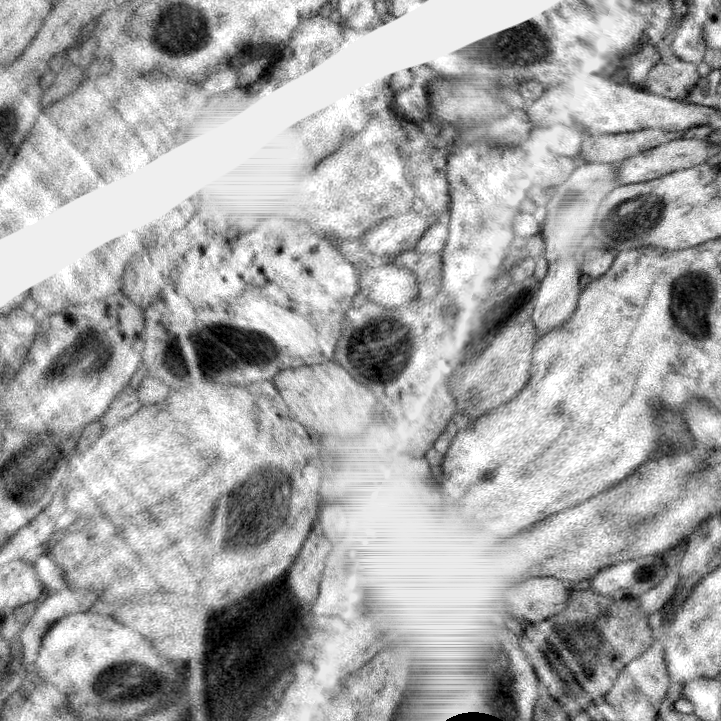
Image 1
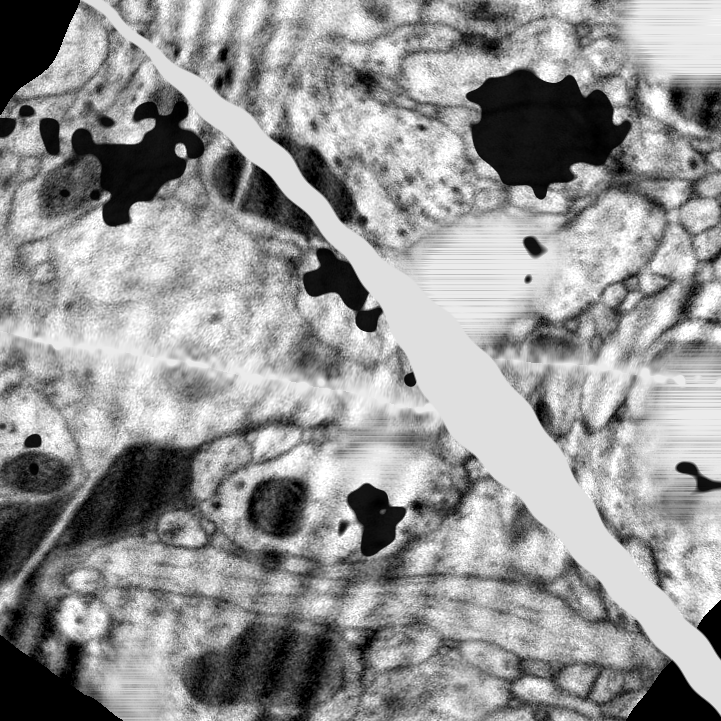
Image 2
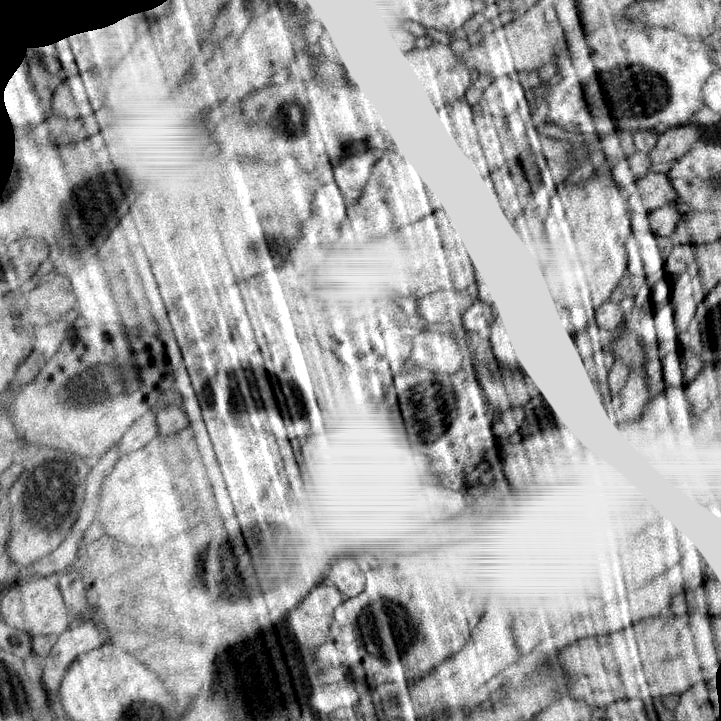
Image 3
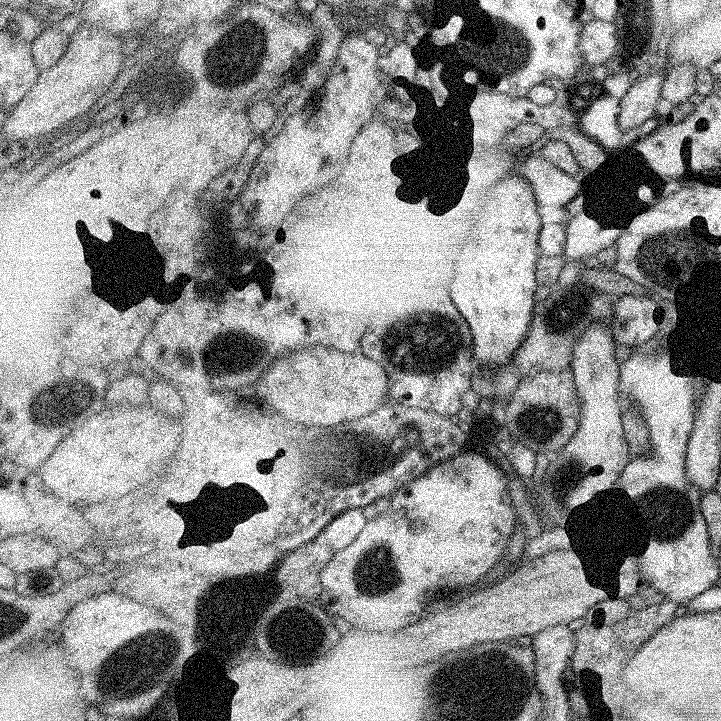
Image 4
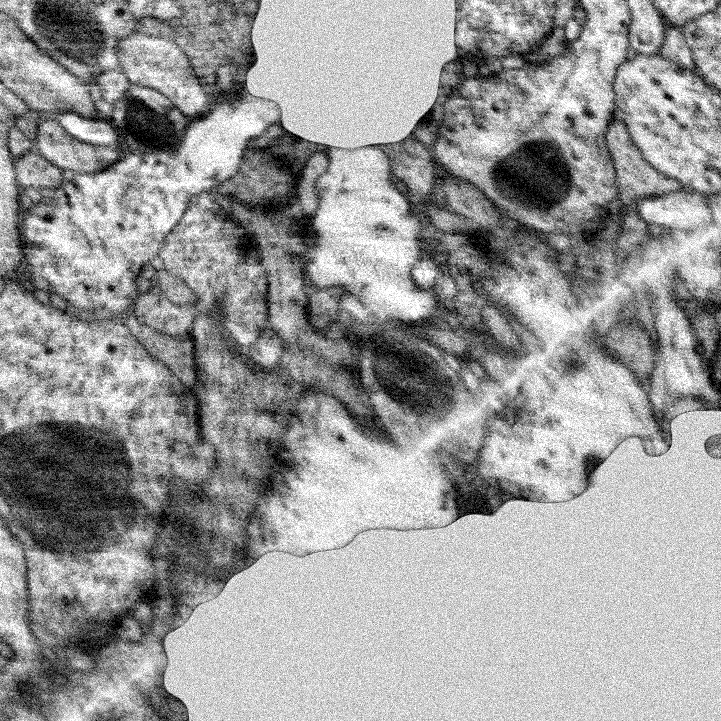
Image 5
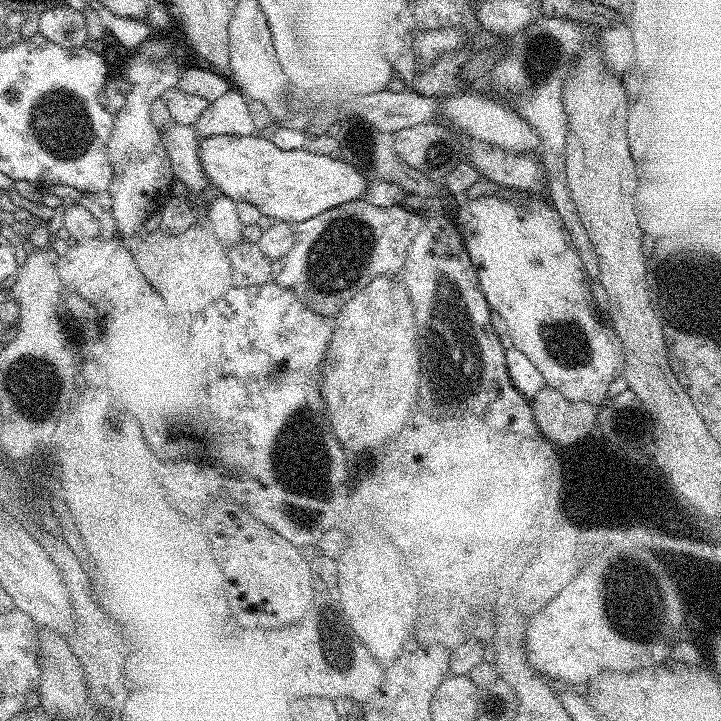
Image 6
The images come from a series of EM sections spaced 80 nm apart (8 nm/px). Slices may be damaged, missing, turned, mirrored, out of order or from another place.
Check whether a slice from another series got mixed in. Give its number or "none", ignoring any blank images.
5

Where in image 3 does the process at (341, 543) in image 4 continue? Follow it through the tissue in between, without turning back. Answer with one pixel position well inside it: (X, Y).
(346, 575)

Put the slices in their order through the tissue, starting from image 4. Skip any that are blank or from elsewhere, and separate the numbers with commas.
4, 6, 2, 1, 3

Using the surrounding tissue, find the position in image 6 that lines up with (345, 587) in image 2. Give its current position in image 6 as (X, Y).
(606, 269)

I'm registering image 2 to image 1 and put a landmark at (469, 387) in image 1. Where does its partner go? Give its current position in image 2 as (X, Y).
(542, 379)

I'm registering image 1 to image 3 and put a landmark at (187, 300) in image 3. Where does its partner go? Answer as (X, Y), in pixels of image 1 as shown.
(134, 266)

